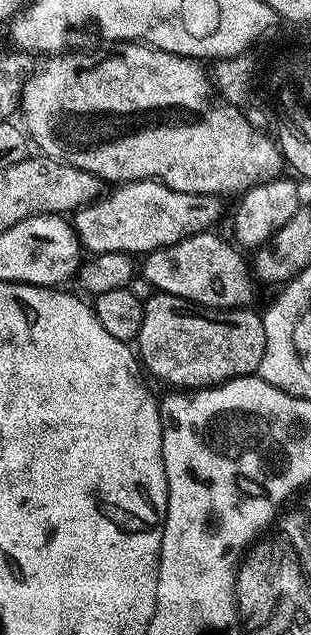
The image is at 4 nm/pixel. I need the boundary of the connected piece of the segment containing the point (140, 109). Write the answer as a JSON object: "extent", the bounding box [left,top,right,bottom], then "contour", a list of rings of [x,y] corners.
{"extent":[19,42,283,197],"contour":[[[117,42],[112,46],[103,47],[107,48],[97,48],[94,52],[69,50],[64,54],[57,54],[46,59],[46,64],[42,68],[40,65],[36,69],[35,81],[37,80],[37,84],[29,82],[22,88],[19,101],[19,120],[40,155],[48,156],[51,160],[62,160],[63,163],[75,166],[79,170],[87,170],[98,176],[102,182],[109,182],[109,180],[117,180],[113,182],[157,180],[160,184],[165,184],[168,188],[174,188],[180,192],[194,192],[195,194],[219,197],[224,197],[225,192],[244,194],[247,189],[266,184],[269,180],[278,179],[282,175],[283,157],[274,137],[267,136],[269,134],[252,124],[246,113],[242,110],[240,112],[241,108],[237,104],[229,104],[215,87],[210,73],[208,76],[201,69],[204,67],[196,59],[165,53],[163,50],[151,48],[148,44],[143,43]]]}

